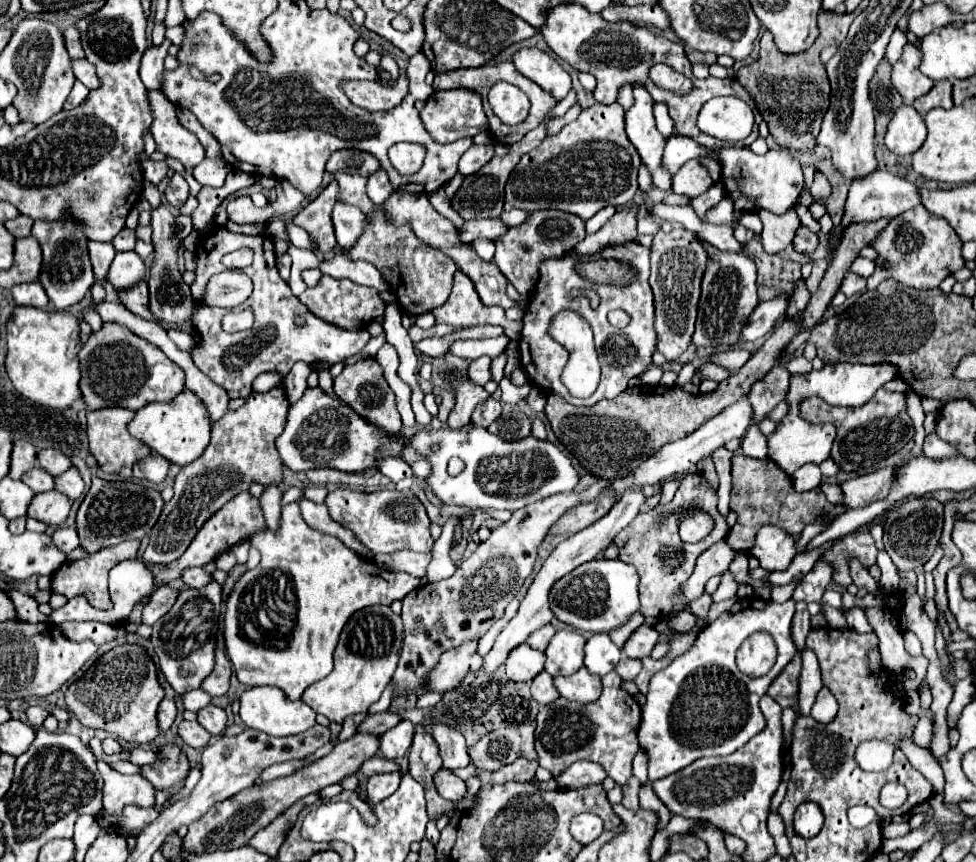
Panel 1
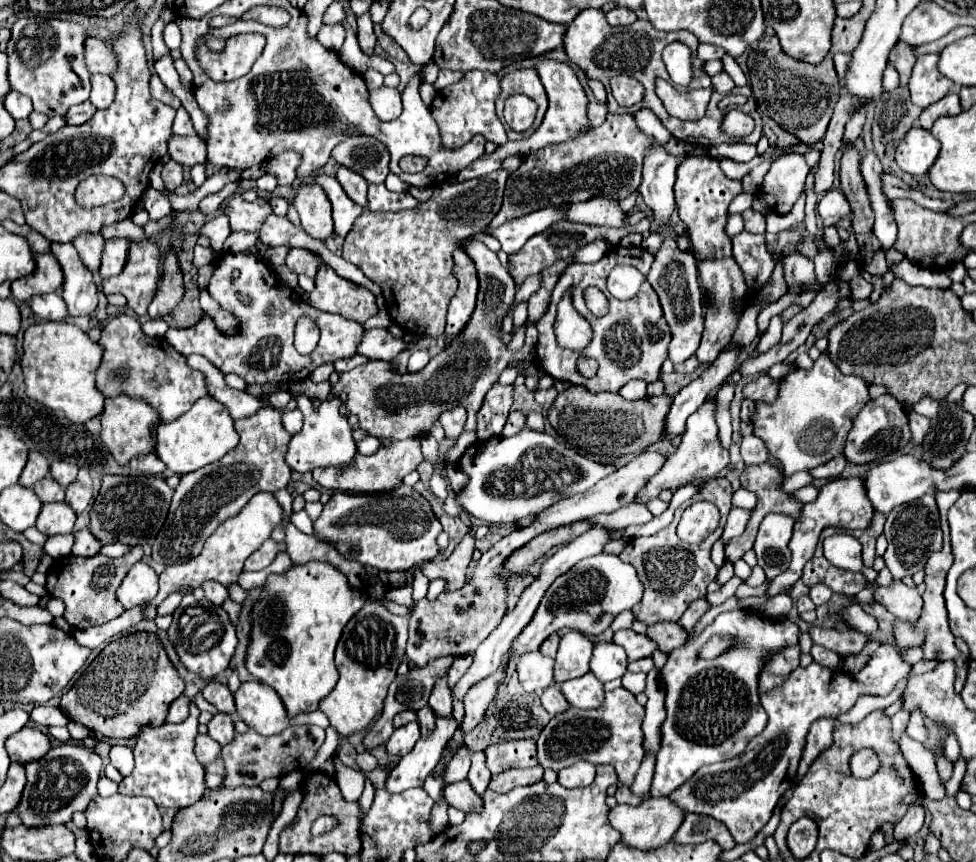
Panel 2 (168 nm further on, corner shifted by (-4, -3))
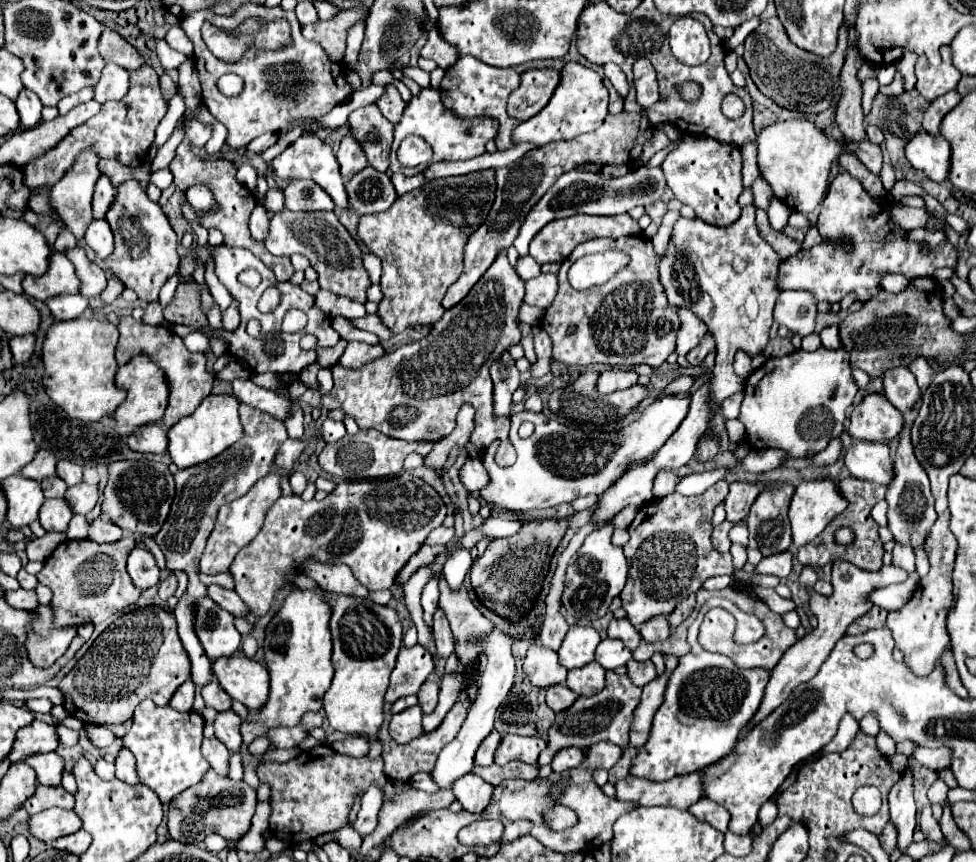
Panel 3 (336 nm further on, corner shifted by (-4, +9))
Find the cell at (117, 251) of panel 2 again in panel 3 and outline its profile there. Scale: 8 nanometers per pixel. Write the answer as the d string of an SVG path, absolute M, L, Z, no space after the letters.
M94 219L88 225L84 239L96 251L96 255L102 259L106 259L114 251L114 237L112 237L112 231L110 231L106 219L98 219L98 221Z

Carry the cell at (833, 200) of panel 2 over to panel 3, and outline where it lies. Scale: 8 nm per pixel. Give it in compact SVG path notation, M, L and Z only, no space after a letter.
M840 171L832 179L820 207L816 229L822 237L852 237L854 251L846 253L832 243L822 243L810 251L796 253L780 265L780 291L808 289L816 295L818 301L830 303L840 303L848 293L854 293L858 303L866 303L880 293L880 279L888 273L902 273L906 279L932 277L938 267L956 267L958 261L958 249L950 241L942 241L940 245L924 245L922 241L906 239L910 231L892 219L888 205L870 197L862 183L846 171Z

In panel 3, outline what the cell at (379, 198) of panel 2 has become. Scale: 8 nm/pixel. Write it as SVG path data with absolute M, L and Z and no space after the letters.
M370 165L358 171L356 175L352 175L350 179L344 177L344 185L346 185L350 207L356 209L360 215L382 213L398 197L390 177L386 173L376 171Z

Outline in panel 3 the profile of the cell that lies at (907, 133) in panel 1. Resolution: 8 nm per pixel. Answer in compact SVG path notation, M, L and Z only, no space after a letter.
M916 135L916 139L908 141L906 159L918 171L924 171L928 179L942 183L950 173L950 143L942 139L942 135Z

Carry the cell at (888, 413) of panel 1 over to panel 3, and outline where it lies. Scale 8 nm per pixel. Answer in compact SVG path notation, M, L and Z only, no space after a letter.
M882 393L866 395L852 411L848 433L854 439L886 443L898 437L904 425L902 413L884 399Z

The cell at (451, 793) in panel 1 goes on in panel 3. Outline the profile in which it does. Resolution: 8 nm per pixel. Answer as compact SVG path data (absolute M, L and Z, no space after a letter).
M468 773L468 775L460 777L460 781L456 781L456 787L452 791L466 811L482 813L492 799L494 787L490 783L486 783L484 779L480 779L478 775Z

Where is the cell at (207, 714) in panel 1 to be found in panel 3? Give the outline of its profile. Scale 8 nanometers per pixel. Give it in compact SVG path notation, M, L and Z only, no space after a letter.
M232 709L218 713L218 717L216 717L216 721L214 721L216 737L218 737L232 753L238 753L240 747L242 747L240 723L242 723L242 719L240 719Z

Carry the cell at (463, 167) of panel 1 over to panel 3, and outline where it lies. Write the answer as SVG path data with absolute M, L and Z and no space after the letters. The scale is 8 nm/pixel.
M568 63L562 69L562 81L554 91L550 103L532 119L520 123L514 131L516 143L532 141L538 145L548 145L552 141L574 139L582 133L598 129L608 115L608 91L600 79L600 75L592 69L586 69L580 63Z

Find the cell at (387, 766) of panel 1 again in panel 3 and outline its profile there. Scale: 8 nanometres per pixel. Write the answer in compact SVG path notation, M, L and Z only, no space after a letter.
M348 737L344 741L334 741L332 743L332 749L344 753L344 755L352 755L352 757L364 757L368 755L368 741L362 739L362 737Z

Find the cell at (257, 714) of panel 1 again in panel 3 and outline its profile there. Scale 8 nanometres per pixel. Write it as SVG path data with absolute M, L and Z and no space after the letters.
M220 657L214 661L212 671L220 687L236 701L244 703L250 711L258 711L268 701L270 679L266 667L250 657Z

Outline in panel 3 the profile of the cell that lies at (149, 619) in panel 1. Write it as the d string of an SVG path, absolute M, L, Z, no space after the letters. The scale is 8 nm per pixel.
M170 575L170 577L166 577L166 579L160 583L160 589L158 589L158 595L160 595L160 599L162 599L162 601L166 601L168 597L172 597L172 595L174 595L174 591L176 591L176 587L178 587L176 575Z

